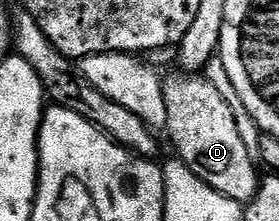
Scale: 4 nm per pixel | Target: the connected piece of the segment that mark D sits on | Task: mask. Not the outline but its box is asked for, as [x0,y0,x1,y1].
[162,70,260,204]

